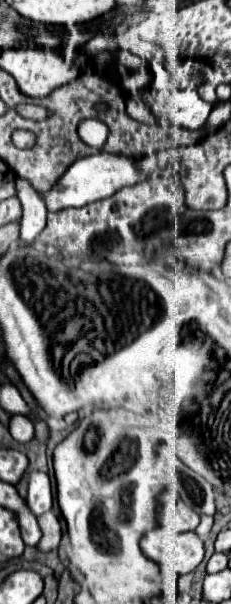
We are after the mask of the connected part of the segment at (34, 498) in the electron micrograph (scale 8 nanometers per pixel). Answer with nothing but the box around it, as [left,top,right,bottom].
[27,472,53,516]

